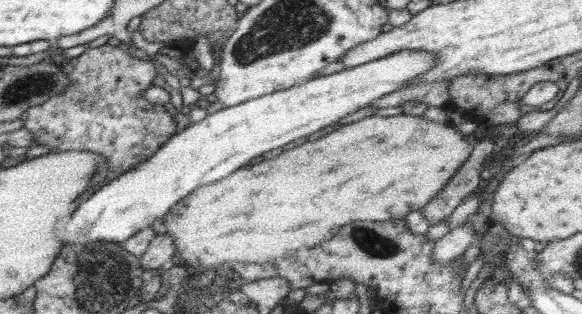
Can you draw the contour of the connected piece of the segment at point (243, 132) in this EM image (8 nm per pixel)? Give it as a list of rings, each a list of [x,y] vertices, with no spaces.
[[[402,50],[305,84],[250,99],[233,107],[215,108],[203,121],[172,135],[152,156],[112,179],[78,206],[65,226],[72,244],[126,242],[136,232],[164,217],[183,197],[197,187],[234,174],[266,152],[302,137],[308,137],[431,70],[437,57],[424,50]]]

